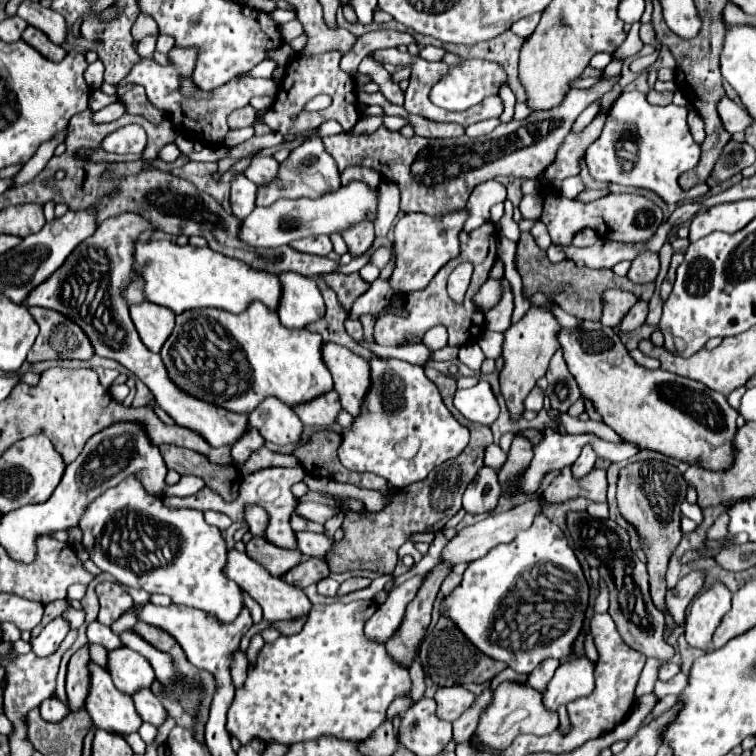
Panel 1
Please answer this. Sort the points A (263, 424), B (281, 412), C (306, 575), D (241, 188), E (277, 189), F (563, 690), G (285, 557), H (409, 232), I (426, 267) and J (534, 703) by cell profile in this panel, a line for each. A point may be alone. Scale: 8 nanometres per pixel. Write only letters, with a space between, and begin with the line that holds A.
A B
C
D
E
F
G
H I
J

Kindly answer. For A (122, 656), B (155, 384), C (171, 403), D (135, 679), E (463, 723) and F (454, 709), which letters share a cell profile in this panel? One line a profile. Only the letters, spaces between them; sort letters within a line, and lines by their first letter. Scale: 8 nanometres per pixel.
A D
B C
E
F

